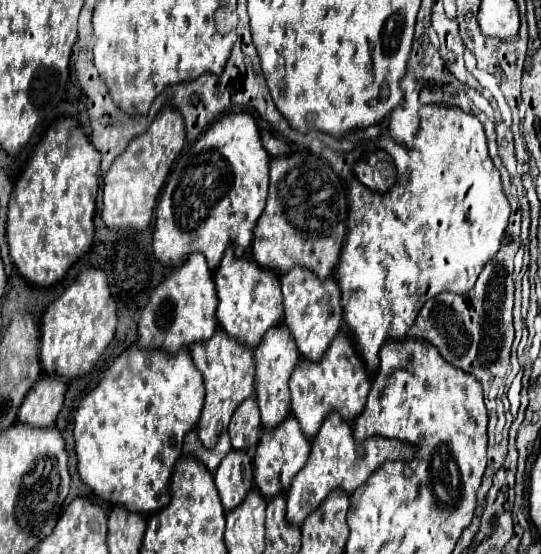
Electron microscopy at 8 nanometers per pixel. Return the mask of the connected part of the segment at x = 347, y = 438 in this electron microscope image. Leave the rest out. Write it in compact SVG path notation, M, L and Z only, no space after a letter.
M332 412L324 420L320 432L312 440L312 452L310 452L306 466L296 474L292 486L286 494L286 502L288 502L286 518L290 524L302 526L302 522L316 510L316 506L320 506L320 502L324 498L328 498L328 494L338 490L338 488L350 496L358 486L362 486L366 482L366 478L384 460L388 460L388 458L412 458L412 454L416 452L414 446L404 446L402 442L388 442L386 438L374 436L368 440L368 454L360 458L356 454L356 442L352 438L350 430L352 430L352 426L348 422L344 422L338 412Z

